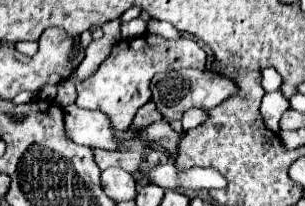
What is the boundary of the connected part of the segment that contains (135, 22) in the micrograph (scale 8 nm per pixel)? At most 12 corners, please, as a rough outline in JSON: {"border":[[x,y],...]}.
{"border":[[137,17],[122,23],[123,39],[139,37],[146,32],[146,22]]}

